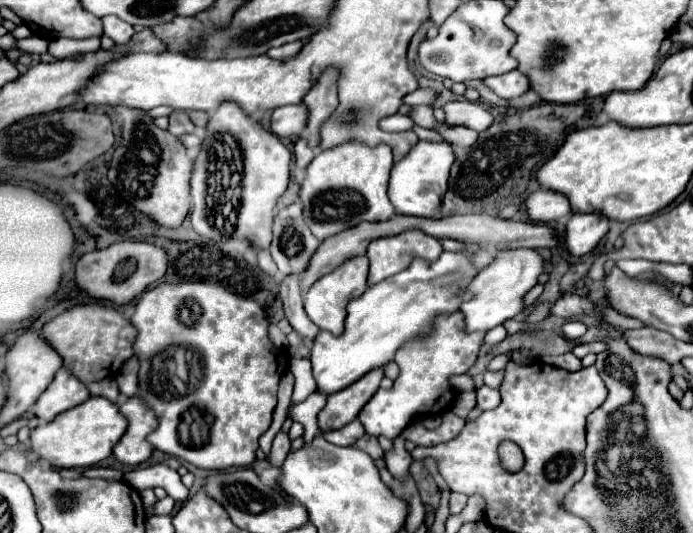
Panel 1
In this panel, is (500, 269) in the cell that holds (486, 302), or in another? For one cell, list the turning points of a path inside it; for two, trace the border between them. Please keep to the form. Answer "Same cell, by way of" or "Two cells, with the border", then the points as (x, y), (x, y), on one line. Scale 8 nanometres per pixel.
Same cell, by way of (500, 288)

